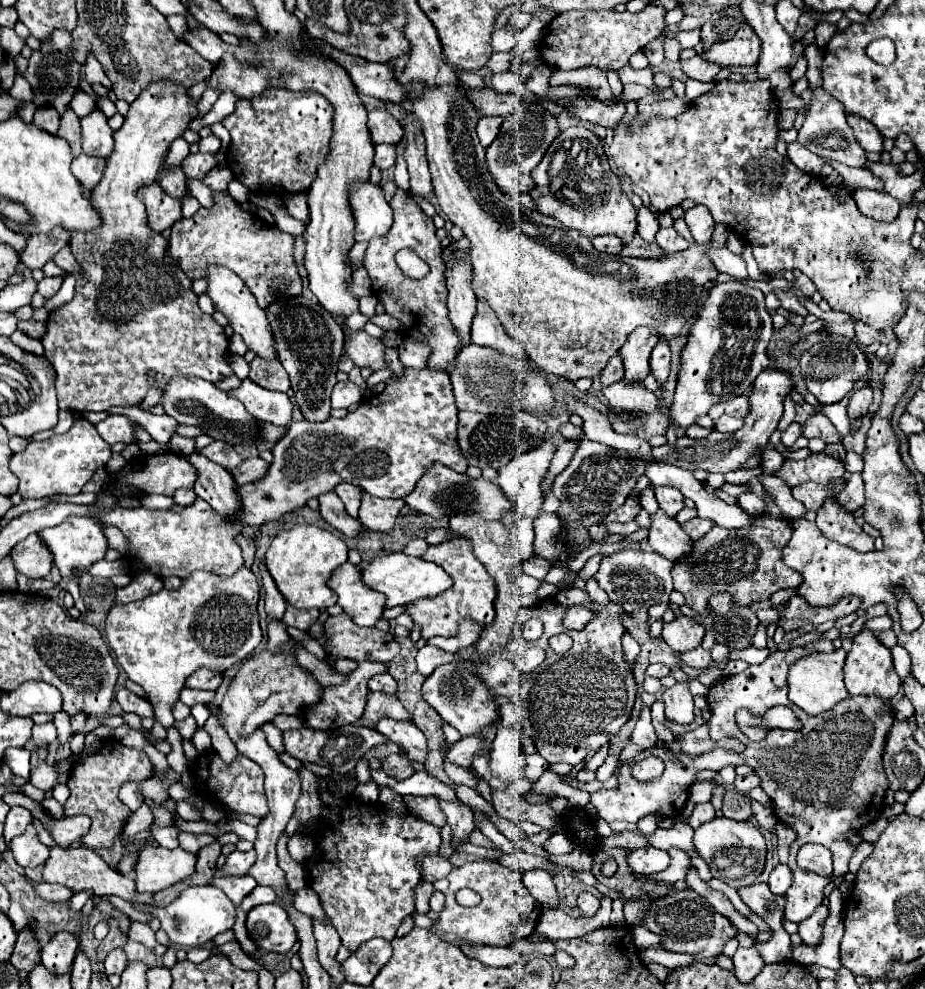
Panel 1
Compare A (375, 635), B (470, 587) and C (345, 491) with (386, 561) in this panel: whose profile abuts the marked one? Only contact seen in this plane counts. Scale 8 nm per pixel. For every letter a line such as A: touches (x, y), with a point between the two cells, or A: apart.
A: apart
B: touches (446, 574)
C: apart

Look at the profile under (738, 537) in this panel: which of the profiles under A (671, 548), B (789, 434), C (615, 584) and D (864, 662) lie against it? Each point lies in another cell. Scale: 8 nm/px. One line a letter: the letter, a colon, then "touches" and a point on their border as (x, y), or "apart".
A: touches (684, 553)
B: apart
C: touches (671, 575)
D: apart

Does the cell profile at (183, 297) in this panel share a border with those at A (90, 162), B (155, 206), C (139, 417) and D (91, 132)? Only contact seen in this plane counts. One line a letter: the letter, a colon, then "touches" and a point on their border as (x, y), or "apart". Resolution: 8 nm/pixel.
A: touches (101, 178)
B: touches (145, 208)
C: touches (122, 406)
D: touches (113, 145)

